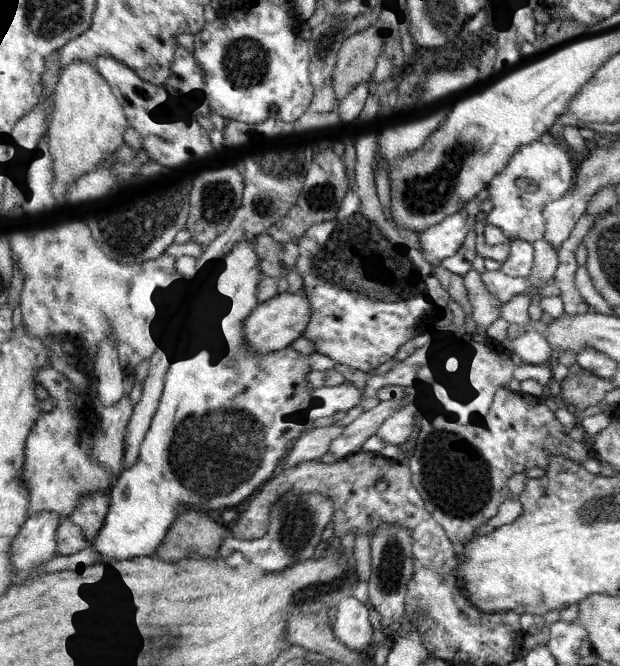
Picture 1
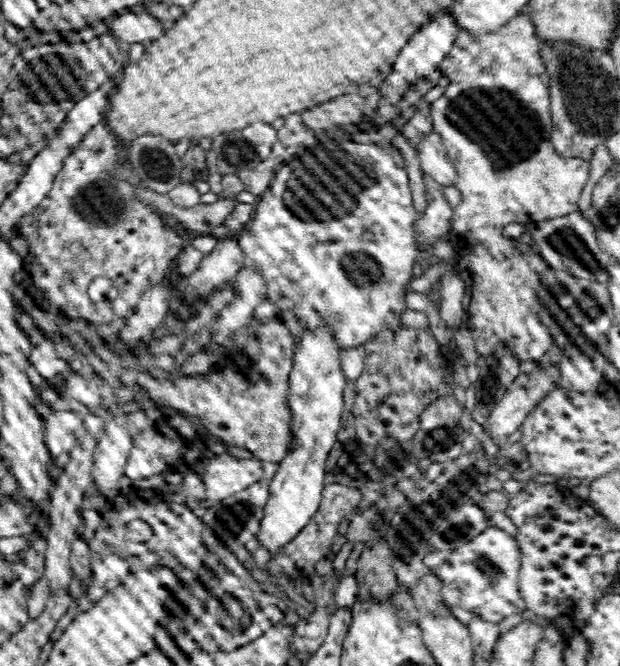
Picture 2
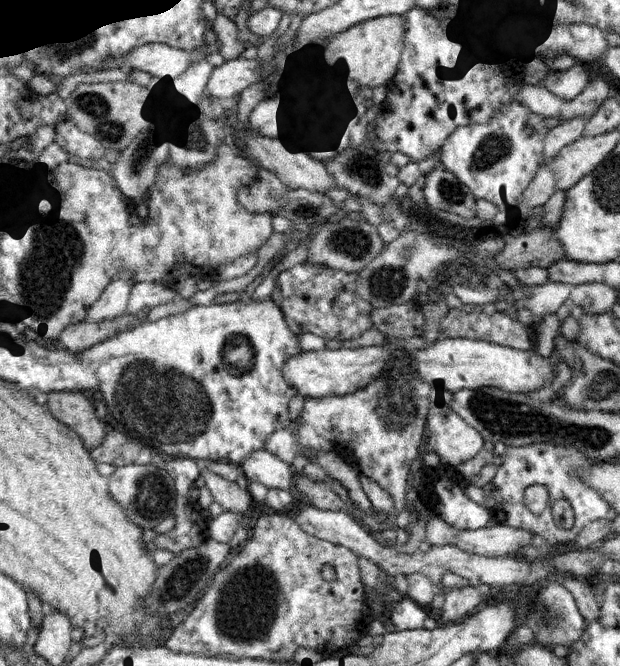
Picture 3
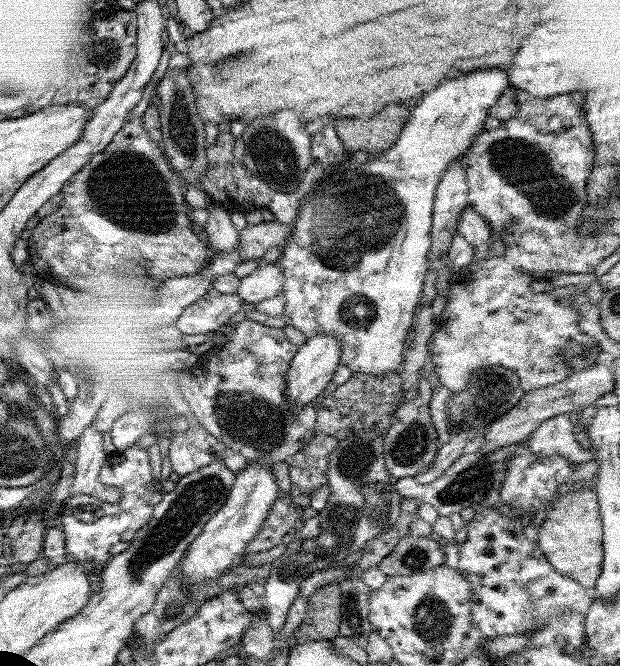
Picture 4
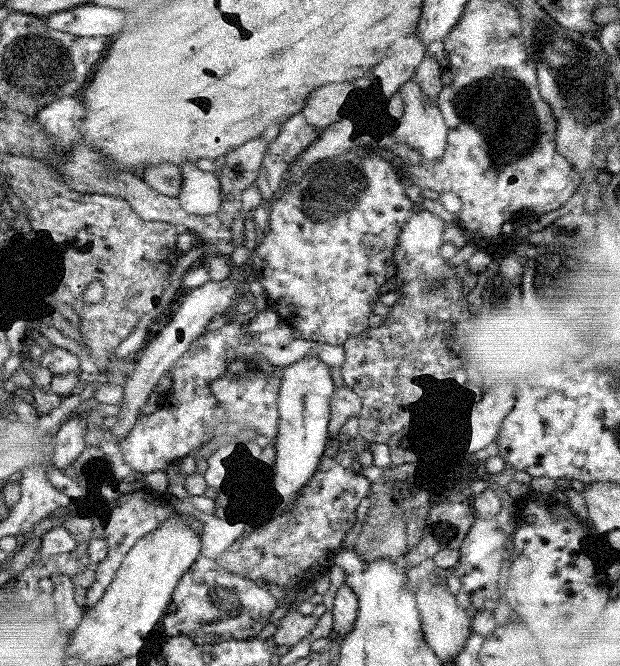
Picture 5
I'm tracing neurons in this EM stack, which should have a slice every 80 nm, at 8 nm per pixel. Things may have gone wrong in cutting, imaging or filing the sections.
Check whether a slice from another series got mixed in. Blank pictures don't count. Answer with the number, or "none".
none

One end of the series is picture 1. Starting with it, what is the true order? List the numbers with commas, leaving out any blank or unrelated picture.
1, 4, 3, 2, 5

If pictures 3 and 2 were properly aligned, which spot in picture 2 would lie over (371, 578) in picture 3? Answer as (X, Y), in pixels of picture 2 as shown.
(91, 334)

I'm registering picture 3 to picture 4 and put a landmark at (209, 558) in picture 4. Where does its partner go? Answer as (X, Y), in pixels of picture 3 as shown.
(548, 374)

